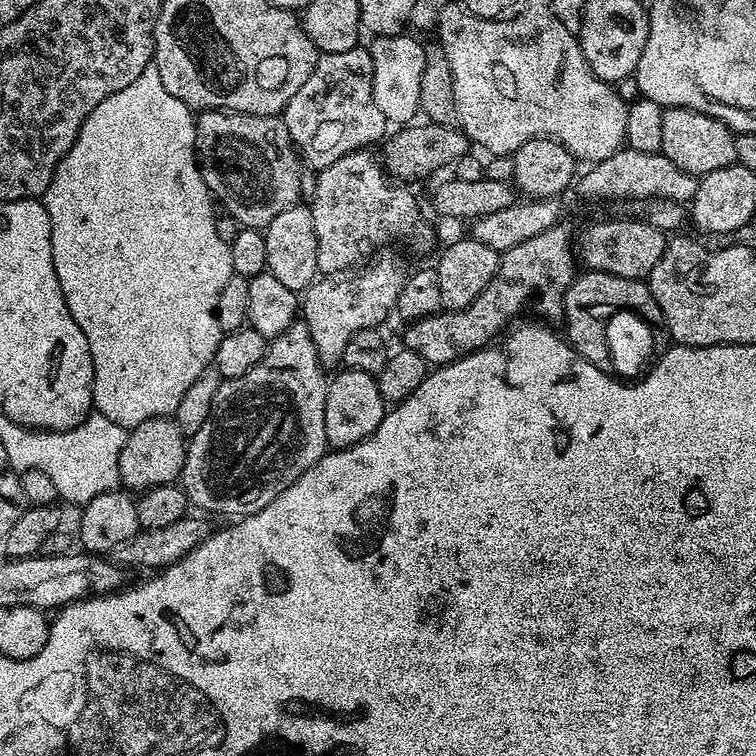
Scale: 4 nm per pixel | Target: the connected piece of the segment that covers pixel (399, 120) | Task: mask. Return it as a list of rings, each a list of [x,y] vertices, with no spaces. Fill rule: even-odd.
[[[408,35],[376,36],[373,44],[367,45],[368,56],[372,60],[374,102],[378,102],[378,110],[382,110],[382,114],[392,126],[407,125],[415,121],[420,112],[422,70],[426,66],[426,54],[424,44],[416,41],[415,35]]]

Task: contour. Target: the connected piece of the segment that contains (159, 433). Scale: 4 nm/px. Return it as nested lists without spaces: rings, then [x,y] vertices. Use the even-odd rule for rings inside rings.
[[[154,416],[128,432],[118,458],[120,484],[139,494],[154,486],[177,483],[183,477],[187,453],[186,437],[180,432],[175,419]]]

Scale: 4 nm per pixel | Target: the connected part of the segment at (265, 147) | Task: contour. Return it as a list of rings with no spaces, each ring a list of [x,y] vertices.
[[[202,112],[196,121],[196,162],[208,191],[227,215],[246,228],[267,228],[282,210],[297,203],[300,195],[301,161],[280,116],[255,116],[241,112]]]

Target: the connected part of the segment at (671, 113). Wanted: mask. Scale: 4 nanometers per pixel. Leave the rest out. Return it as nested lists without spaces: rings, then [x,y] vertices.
[[[664,108],[660,152],[670,158],[678,170],[686,170],[691,176],[699,178],[736,163],[736,137],[737,133],[710,114],[702,114],[692,108]]]

